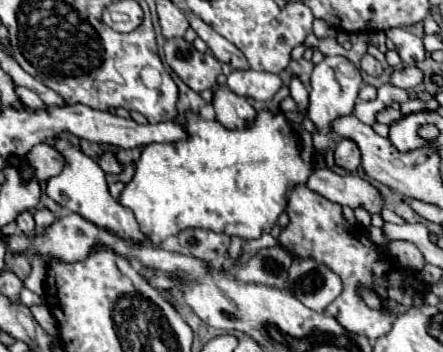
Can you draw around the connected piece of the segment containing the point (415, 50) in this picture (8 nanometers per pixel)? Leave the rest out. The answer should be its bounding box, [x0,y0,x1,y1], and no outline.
[385,28,427,66]

